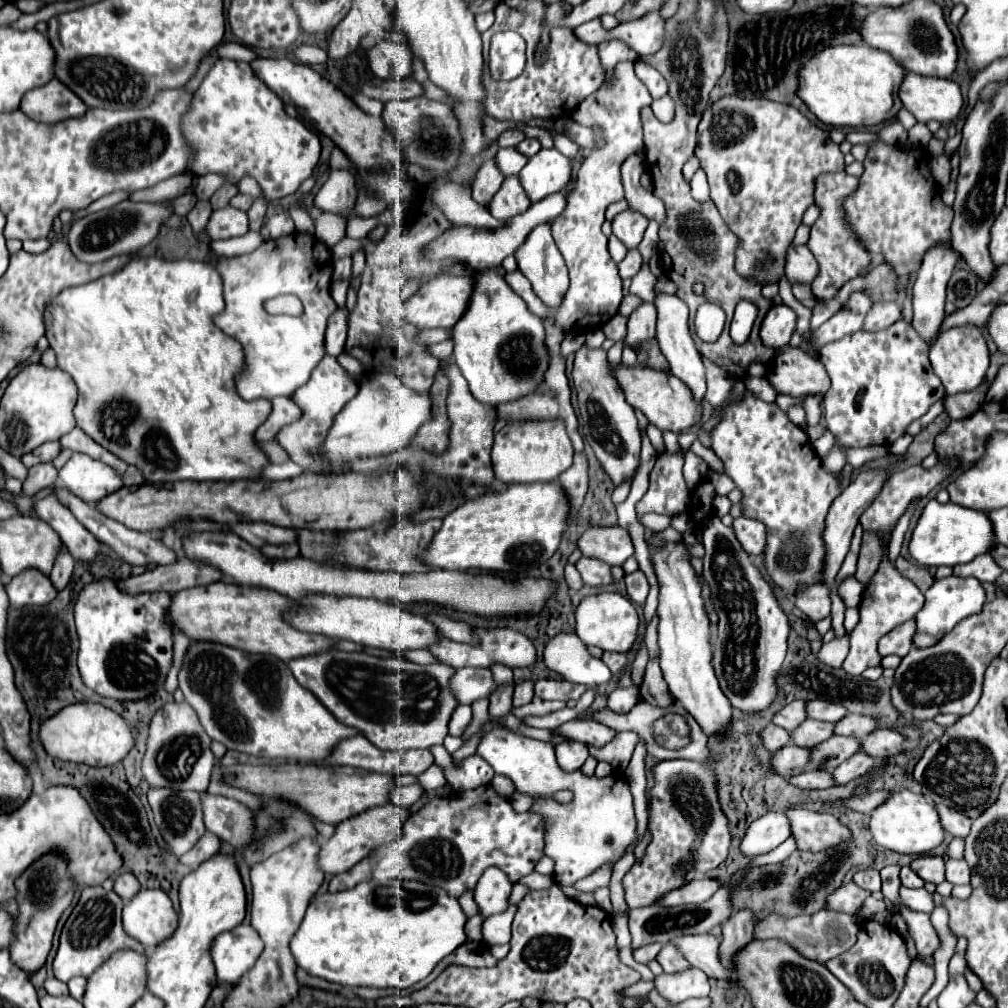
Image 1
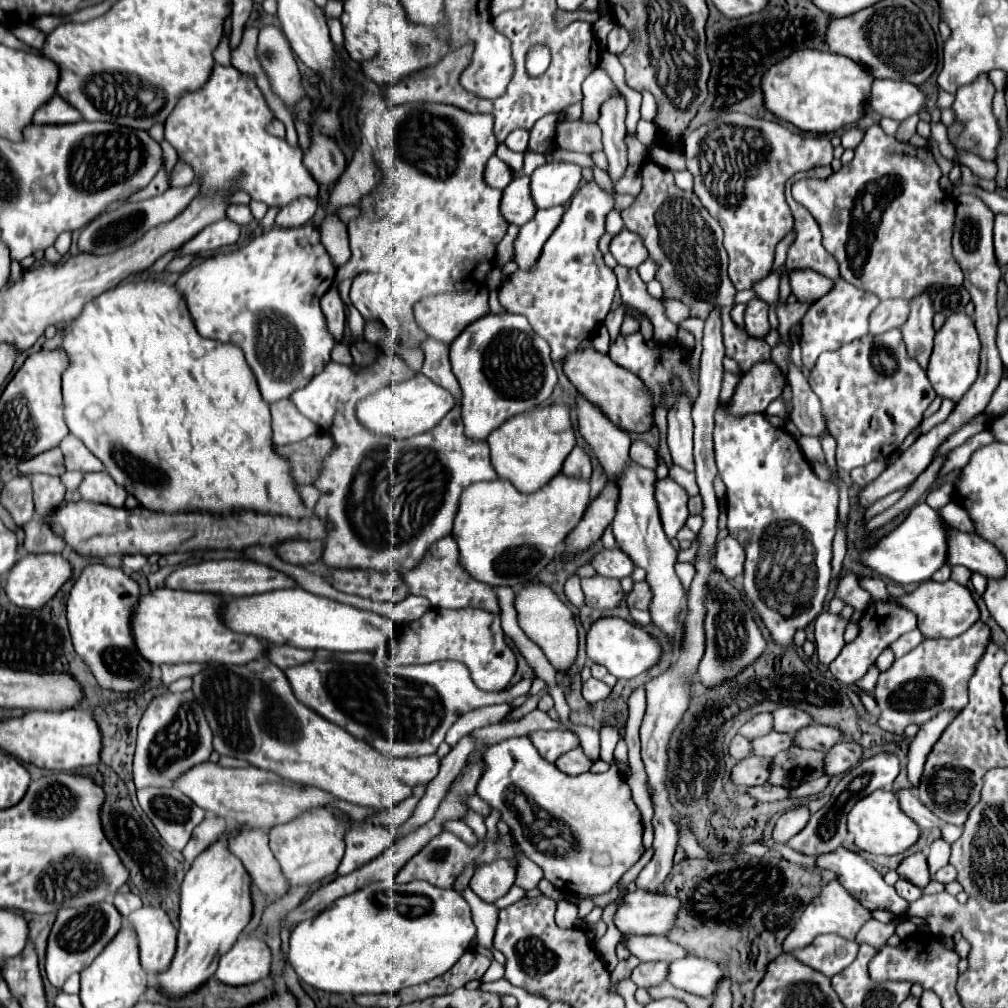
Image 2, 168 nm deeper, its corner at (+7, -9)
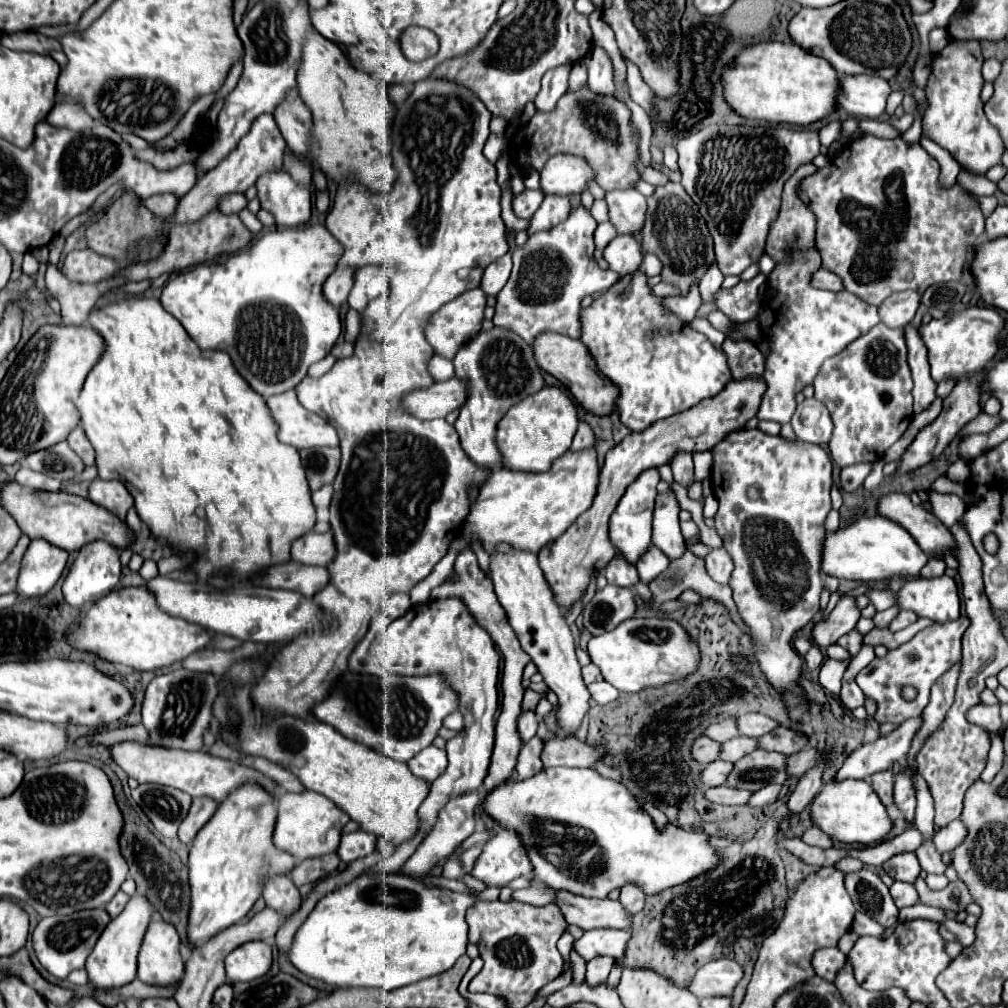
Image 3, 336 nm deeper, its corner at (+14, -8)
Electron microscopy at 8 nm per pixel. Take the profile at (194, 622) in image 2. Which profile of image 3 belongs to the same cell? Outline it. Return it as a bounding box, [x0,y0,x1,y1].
[73,587,213,671]

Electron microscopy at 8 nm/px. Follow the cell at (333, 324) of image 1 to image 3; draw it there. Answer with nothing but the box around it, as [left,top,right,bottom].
[323,269,353,307]

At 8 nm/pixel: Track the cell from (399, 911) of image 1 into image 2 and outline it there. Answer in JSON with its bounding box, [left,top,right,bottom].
[288,880,476,994]

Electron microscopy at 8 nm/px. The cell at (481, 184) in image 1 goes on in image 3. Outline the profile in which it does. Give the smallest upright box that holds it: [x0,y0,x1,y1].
[483,133,505,165]

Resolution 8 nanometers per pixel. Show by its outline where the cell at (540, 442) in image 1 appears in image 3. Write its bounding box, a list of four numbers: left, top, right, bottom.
[497,387,579,473]

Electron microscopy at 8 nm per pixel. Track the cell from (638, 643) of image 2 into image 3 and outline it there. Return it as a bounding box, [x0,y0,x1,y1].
[589,617,699,693]

